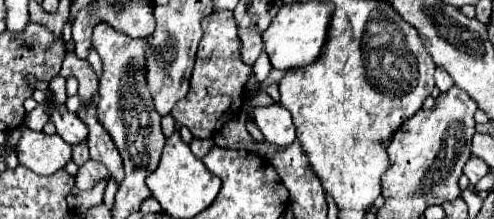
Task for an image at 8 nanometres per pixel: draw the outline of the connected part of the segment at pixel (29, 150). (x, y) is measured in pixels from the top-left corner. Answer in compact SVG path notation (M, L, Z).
M23 125L21 139L17 143L17 157L19 165L31 169L37 175L53 175L71 159L71 145L63 141L57 133L37 133Z

